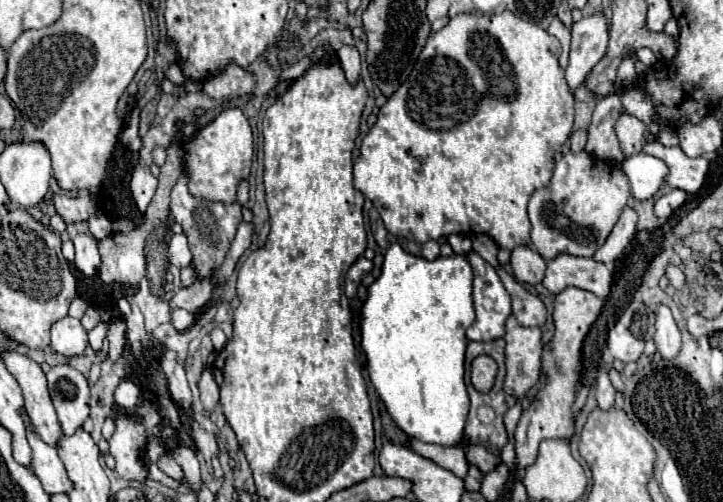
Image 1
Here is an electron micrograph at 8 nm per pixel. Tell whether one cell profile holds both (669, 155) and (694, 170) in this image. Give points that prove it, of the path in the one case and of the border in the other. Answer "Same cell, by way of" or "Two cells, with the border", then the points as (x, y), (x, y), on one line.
Same cell, by way of (691, 172)

